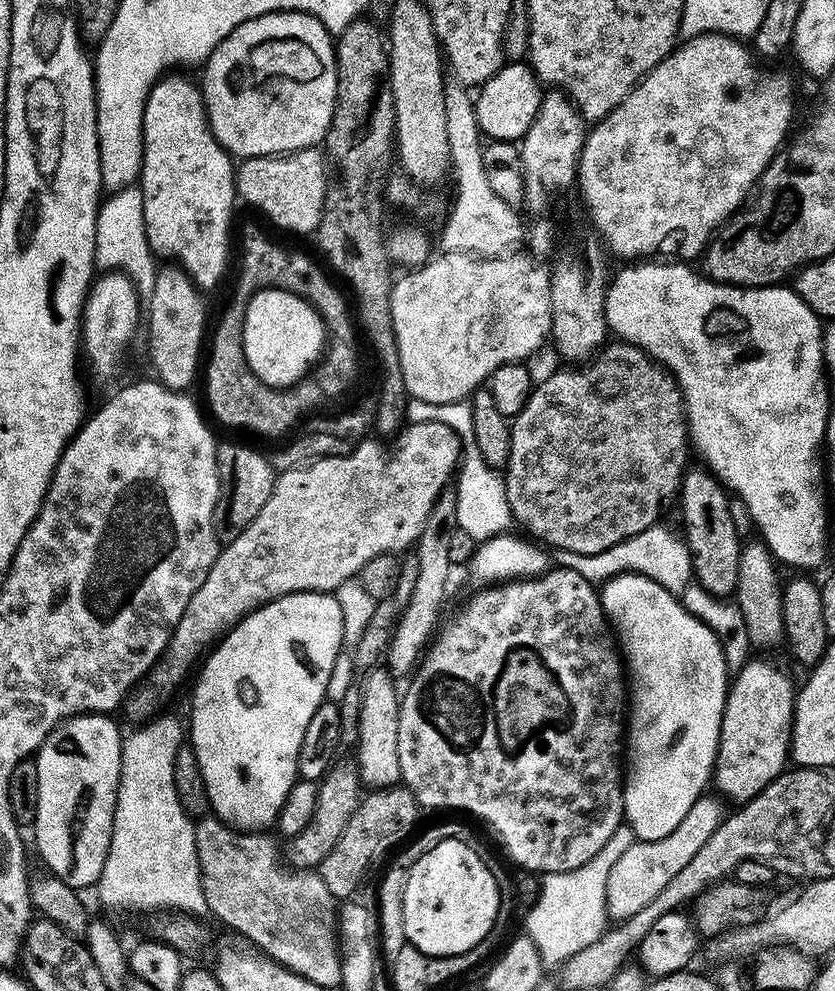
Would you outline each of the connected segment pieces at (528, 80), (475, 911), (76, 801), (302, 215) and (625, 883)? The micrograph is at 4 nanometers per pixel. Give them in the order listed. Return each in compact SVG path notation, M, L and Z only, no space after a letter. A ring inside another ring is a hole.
M508 62L479 85L475 93L477 126L489 141L519 142L534 122L540 109L542 85L535 72L524 62ZM477 92L480 92L477 94Z
M454 840L439 841L432 850L426 850L414 862L406 878L406 894L402 898L402 918L406 918L406 938L424 954L453 956L477 946L495 925L500 904L500 890L494 875L487 869L484 856L479 851Z
M80 713L56 725L36 753L36 846L49 873L77 890L97 885L109 853L121 778L123 735L105 713Z
M319 147L303 148L278 156L249 156L239 161L236 190L241 201L269 216L288 232L312 232L324 219L324 198L328 195L329 165Z
M705 794L698 797L694 806L690 806L690 814L678 822L678 826L666 838L657 840L636 840L614 862L610 869L610 878L606 878L606 902L608 903L608 914L613 921L624 921L649 905L665 886L671 882L698 854L698 850L705 844L706 838L718 830L718 826L723 822L726 815L726 808L723 808L717 797L712 794Z

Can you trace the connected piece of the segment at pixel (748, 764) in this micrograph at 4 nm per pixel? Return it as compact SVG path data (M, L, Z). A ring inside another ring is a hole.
M749 659L740 672L731 677L728 696L724 700L724 713L720 727L720 741L716 751L716 766L712 769L712 780L717 793L725 792L735 802L752 800L774 778L785 771L792 747L792 722L796 710L797 685L776 664L768 660Z

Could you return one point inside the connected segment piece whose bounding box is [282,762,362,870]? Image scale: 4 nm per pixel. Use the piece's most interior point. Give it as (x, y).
(340, 792)

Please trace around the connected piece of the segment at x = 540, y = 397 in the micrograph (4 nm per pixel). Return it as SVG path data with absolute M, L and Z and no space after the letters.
M627 342L605 343L593 355L592 359L579 366L564 366L561 372L552 372L544 381L533 387L526 406L518 415L511 417L510 454L508 463L503 469L506 502L512 511L512 519L517 525L525 528L529 537L535 538L541 545L562 551L574 551L576 554L594 555L606 551L632 535L640 534L648 527L654 527L661 519L660 511L668 499L675 497L680 490L680 481L689 467L690 441L688 438L688 422L684 415L684 395L676 385L676 379L663 364L657 364L648 353Z

